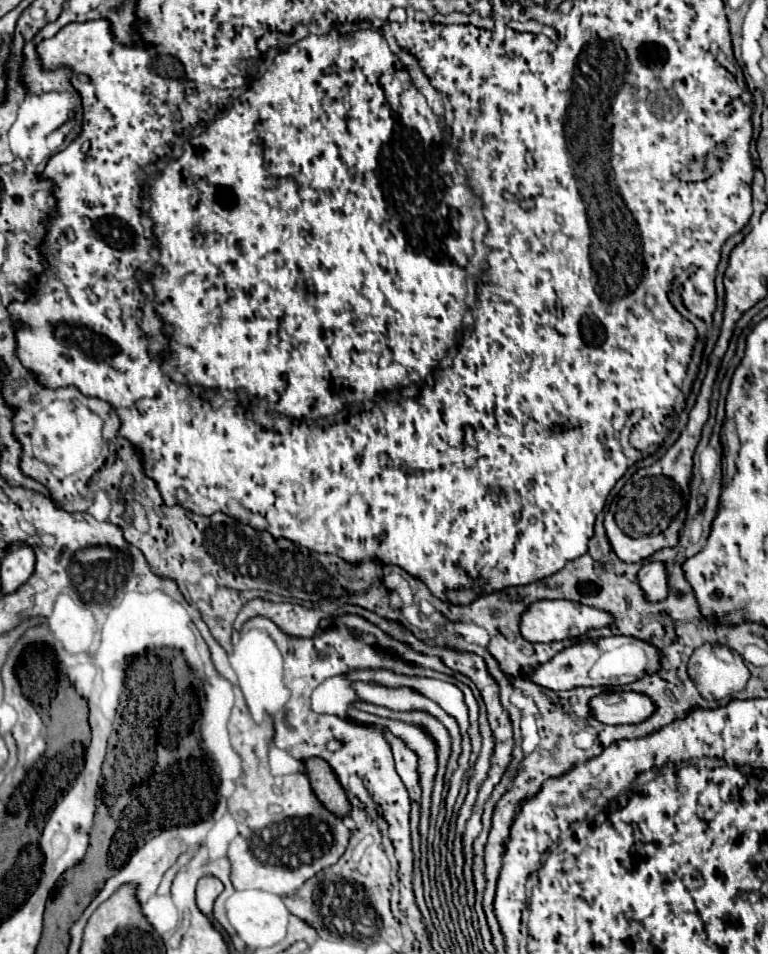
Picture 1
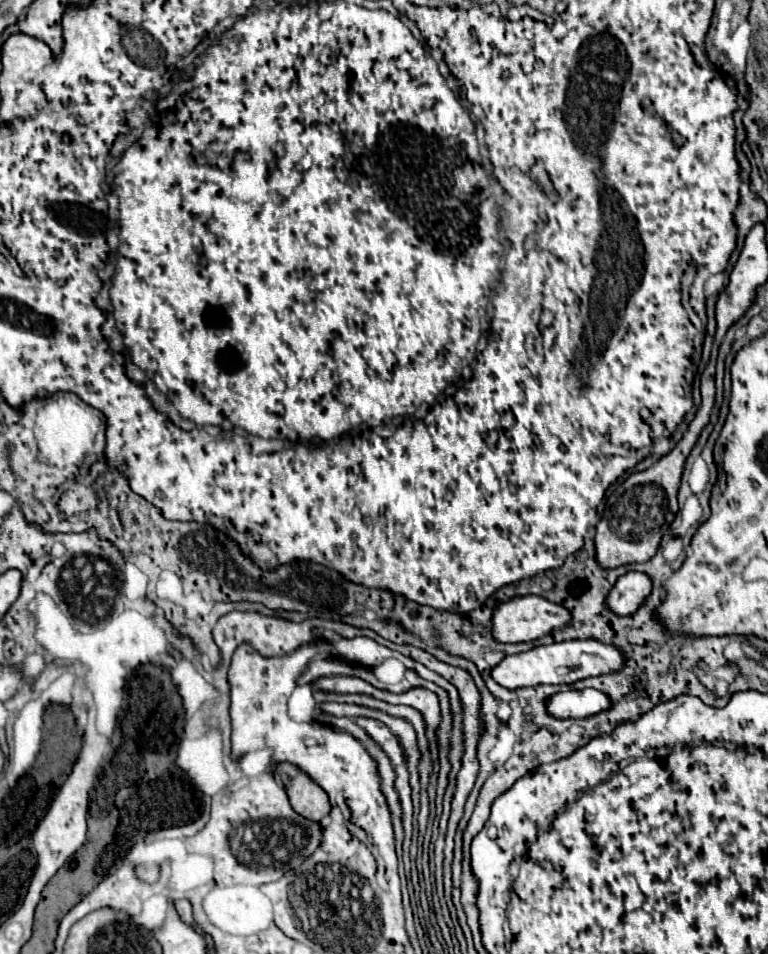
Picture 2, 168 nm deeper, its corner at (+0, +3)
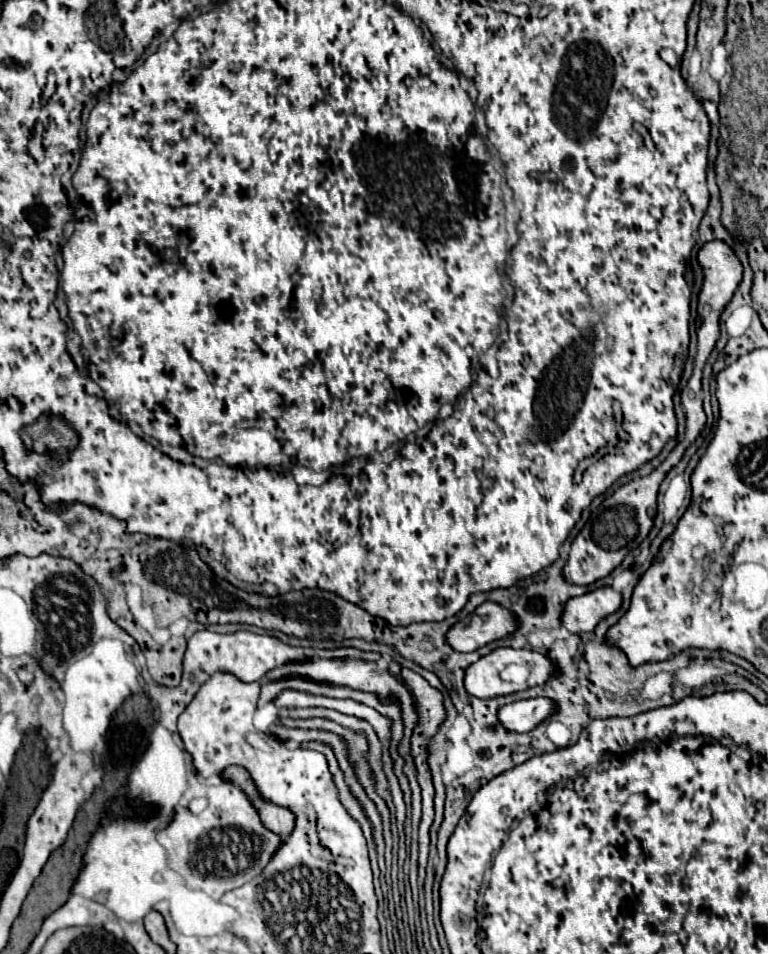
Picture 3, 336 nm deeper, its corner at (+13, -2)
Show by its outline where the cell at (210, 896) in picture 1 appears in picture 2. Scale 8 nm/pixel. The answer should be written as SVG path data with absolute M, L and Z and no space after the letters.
M176 900L176 902L174 902L174 908L176 908L176 912L178 912L178 916L180 916L180 920L182 920L182 922L186 922L186 924L194 926L192 908L190 908L190 902L188 902L188 900Z

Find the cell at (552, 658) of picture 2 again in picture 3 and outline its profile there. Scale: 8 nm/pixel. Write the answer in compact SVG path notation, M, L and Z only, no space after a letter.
M499 647L487 657L481 657L477 663L473 663L465 673L465 689L469 695L479 699L491 699L499 695L511 695L517 691L525 691L529 687L545 683L549 677L557 677L559 667L543 653L537 653L533 649L511 649L511 647Z

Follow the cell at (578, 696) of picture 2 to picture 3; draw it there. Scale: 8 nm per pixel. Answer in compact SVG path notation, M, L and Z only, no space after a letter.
M537 697L537 699L525 699L515 701L511 705L501 707L501 723L509 731L527 733L533 731L537 725L541 725L545 719L549 719L553 713L557 713L557 703L549 697Z

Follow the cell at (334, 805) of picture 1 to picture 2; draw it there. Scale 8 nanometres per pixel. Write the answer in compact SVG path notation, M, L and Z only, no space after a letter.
M288 762L274 764L274 772L280 774L294 812L314 822L320 822L330 814L330 802L326 792L318 784L314 784L304 772L300 772L296 766Z

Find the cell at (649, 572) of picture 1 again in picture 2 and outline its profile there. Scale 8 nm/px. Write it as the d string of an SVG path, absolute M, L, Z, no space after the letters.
M626 572L616 580L610 596L606 596L606 608L610 608L610 612L614 612L616 616L628 616L638 610L650 590L652 582L646 574Z

